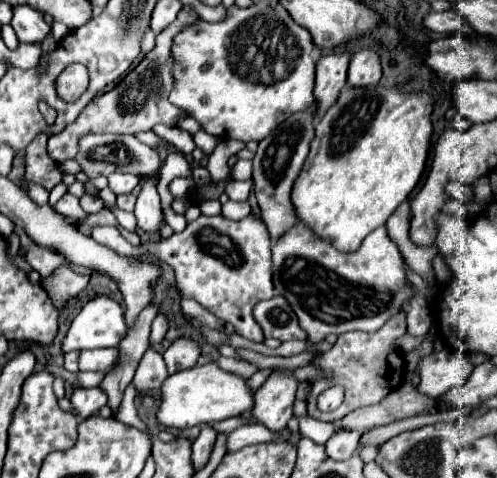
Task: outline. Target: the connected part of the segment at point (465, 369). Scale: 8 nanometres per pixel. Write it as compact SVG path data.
M435 352L419 362L419 390L427 396L443 396L447 390L459 388L471 376L473 364L455 352Z

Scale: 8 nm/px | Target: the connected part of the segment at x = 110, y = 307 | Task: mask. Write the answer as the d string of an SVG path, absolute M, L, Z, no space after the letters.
M97 296L75 316L63 340L63 352L119 346L125 336L127 324L121 304L109 296Z

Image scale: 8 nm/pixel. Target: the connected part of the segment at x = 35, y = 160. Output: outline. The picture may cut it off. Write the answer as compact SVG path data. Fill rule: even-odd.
M39 136L39 138L35 138L35 142L31 142L27 146L27 150L25 150L25 154L27 154L25 178L51 190L53 186L57 186L61 182L63 174L61 174L59 166L55 164L55 160L49 158L45 148L47 148L47 136Z

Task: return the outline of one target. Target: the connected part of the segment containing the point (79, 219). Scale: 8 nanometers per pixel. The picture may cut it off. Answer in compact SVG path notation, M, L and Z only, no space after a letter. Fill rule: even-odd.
M65 194L63 198L59 198L59 202L55 204L55 210L67 218L71 218L75 224L83 224L87 220L87 214L83 212L83 208L79 206L79 198Z

